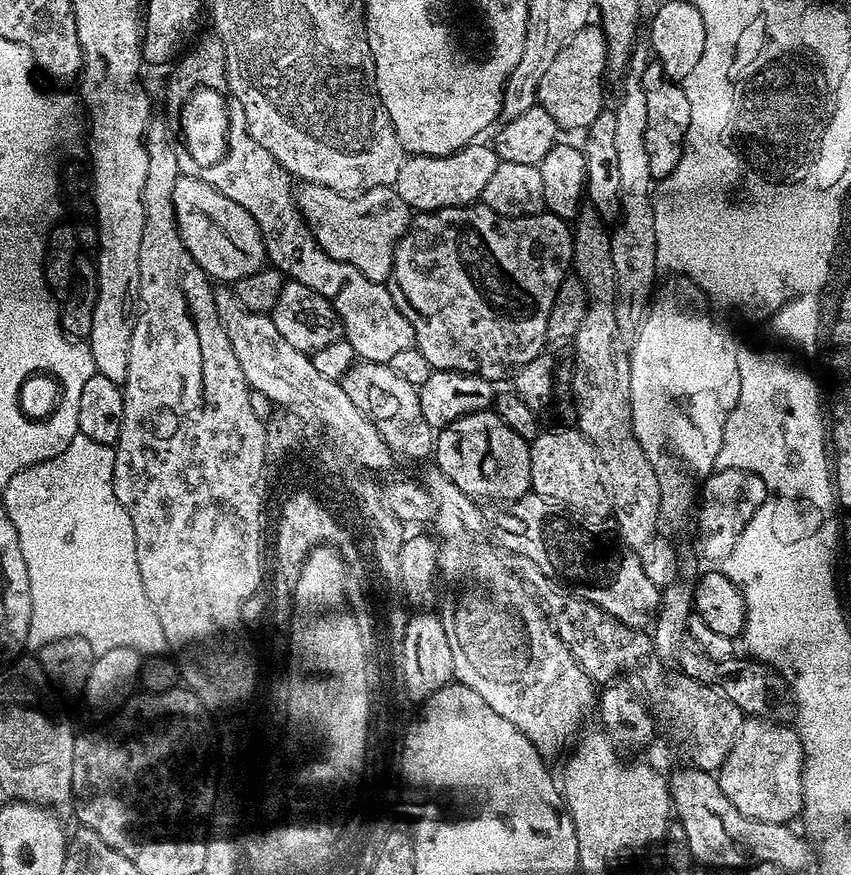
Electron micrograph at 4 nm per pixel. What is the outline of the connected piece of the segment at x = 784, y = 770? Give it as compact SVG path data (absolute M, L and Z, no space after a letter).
M748 718L718 773L720 789L746 818L787 824L804 811L804 747L795 727L767 718Z

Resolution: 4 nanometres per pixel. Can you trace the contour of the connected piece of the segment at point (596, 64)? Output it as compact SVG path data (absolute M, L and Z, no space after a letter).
M590 22L558 50L554 62L546 69L542 82L538 82L536 103L550 118L554 118L557 129L580 128L586 130L600 112L605 111L604 72L609 71L606 38L599 23Z

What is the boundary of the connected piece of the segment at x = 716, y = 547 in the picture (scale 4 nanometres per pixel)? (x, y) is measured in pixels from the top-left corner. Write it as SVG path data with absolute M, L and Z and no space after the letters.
M727 466L713 471L712 475L703 481L702 491L698 496L698 507L694 512L701 554L713 562L724 560L726 554L734 550L734 542L738 542L744 525L750 518L754 518L754 514L768 494L769 490L762 482L762 478L758 478L758 474Z

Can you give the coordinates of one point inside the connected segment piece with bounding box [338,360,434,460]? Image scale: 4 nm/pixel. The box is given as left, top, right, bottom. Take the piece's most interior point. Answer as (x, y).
(390, 402)

